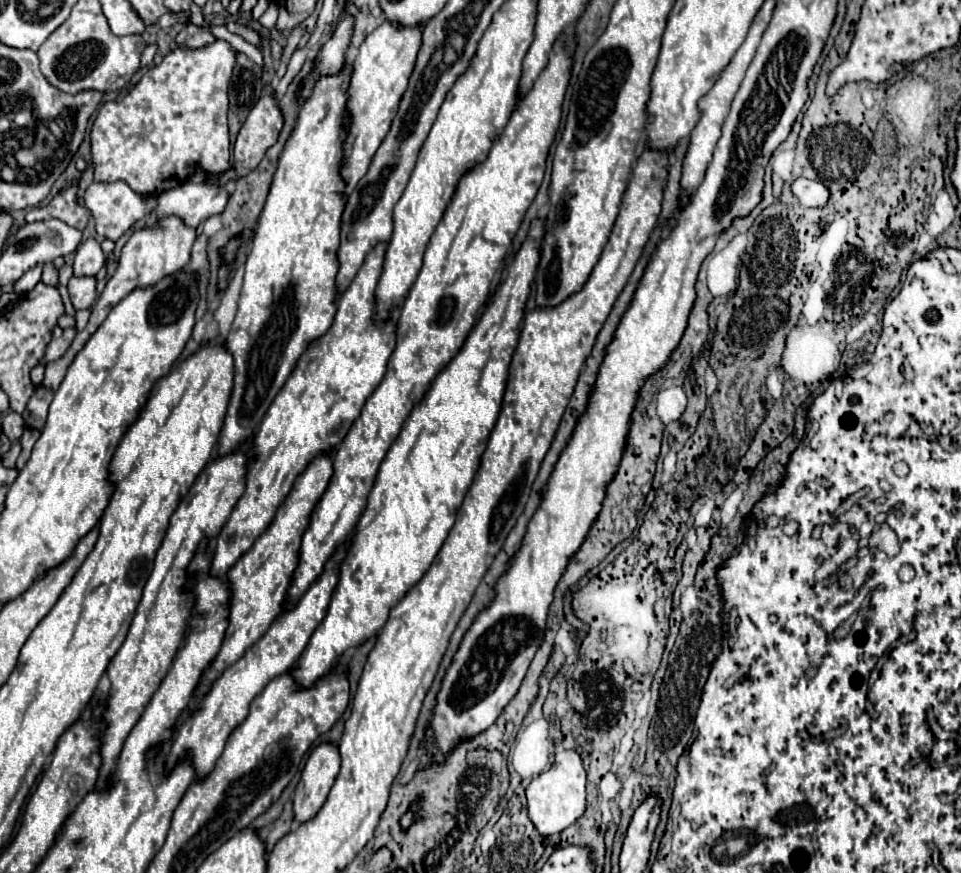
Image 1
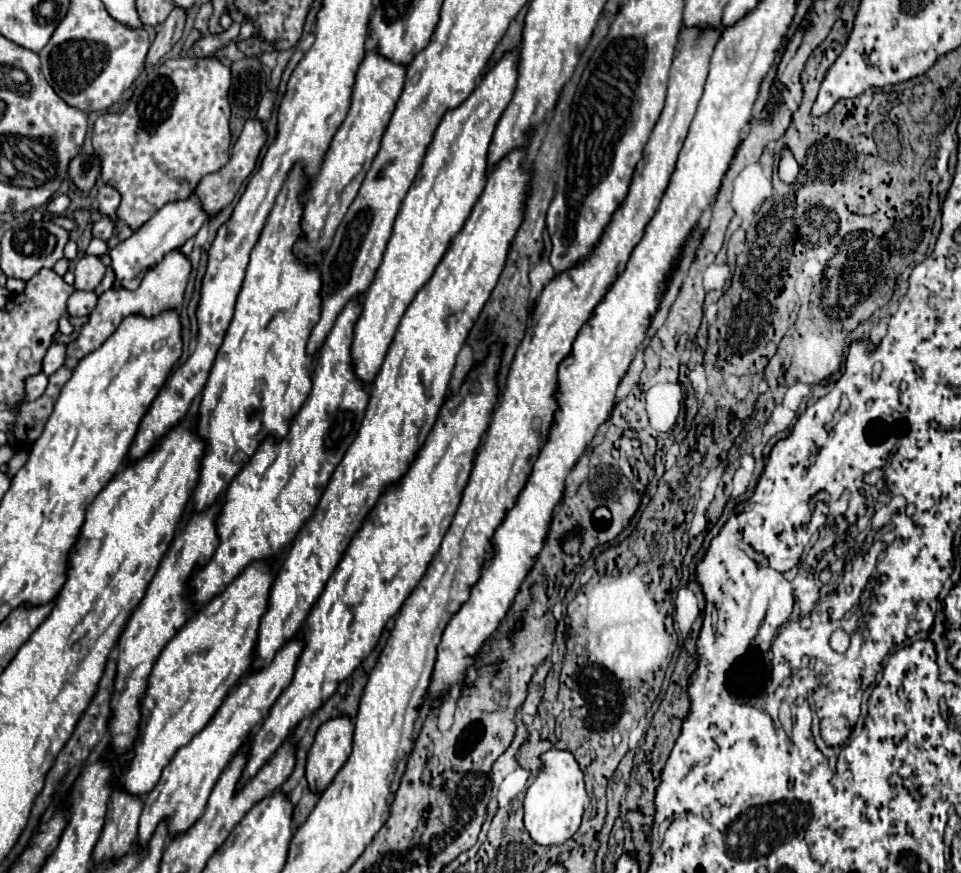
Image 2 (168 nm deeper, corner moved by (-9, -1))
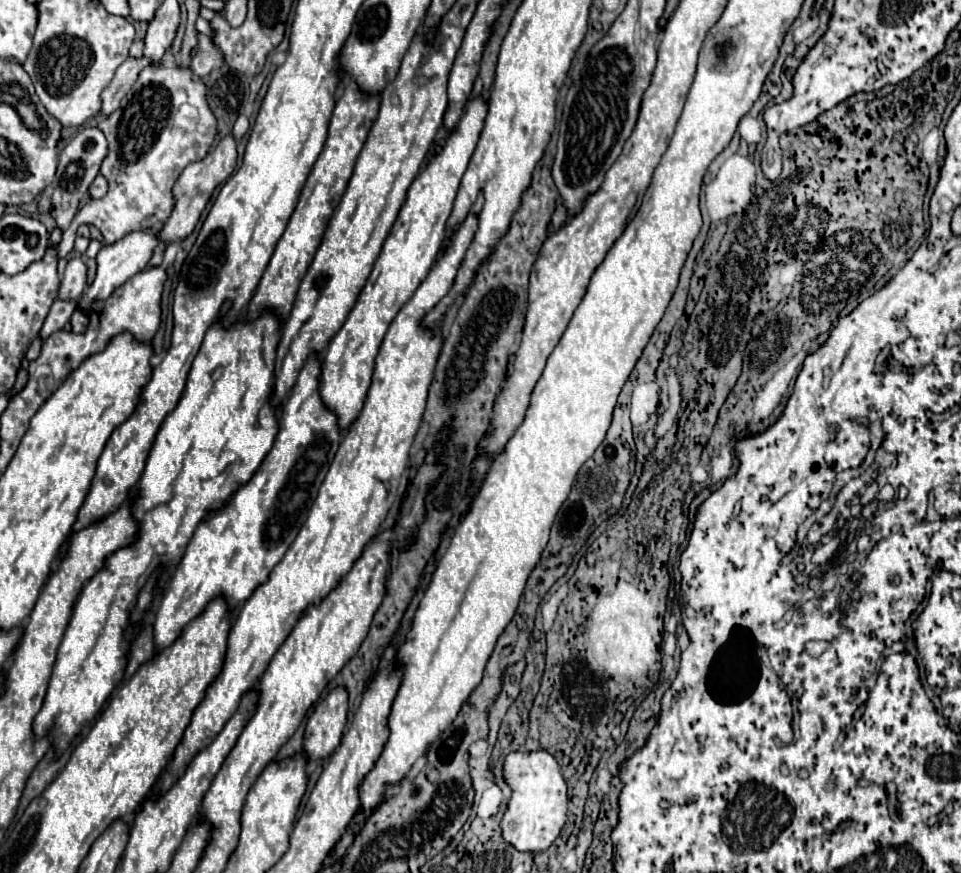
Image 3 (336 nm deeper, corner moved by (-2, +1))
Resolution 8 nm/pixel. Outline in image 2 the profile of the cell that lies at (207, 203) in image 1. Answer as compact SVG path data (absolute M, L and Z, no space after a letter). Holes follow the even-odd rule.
M192 194L186 200L176 200L170 204L164 204L140 230L136 230L128 240L120 242L116 248L110 250L112 268L116 272L114 286L124 286L128 290L138 288L142 276L148 272L148 268L154 268L166 252L180 248L188 238L196 236L200 226L210 220L210 214L202 208L196 194Z

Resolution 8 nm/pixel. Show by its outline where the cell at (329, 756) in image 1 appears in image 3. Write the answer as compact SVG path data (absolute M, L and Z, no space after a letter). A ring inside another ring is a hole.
M343 686L333 688L323 700L317 702L313 714L305 726L303 748L309 760L327 758L341 742L341 734L347 722L347 690Z

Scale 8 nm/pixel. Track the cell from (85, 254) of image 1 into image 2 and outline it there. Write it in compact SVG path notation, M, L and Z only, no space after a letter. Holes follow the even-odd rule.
M90 254L82 256L76 264L76 270L74 270L74 276L76 276L74 288L94 290L102 282L104 272L106 272L106 266L102 264L100 256L90 256Z

